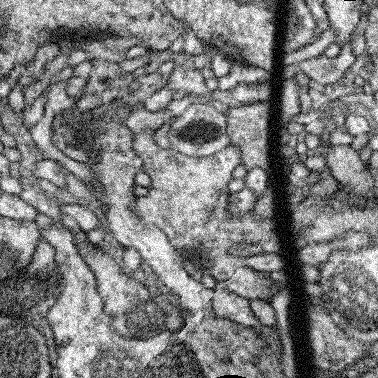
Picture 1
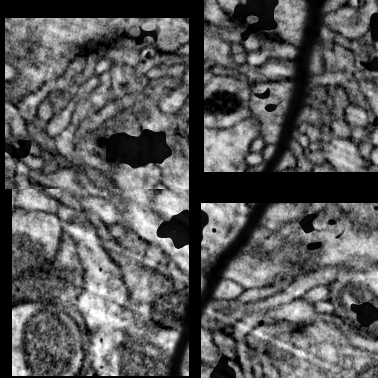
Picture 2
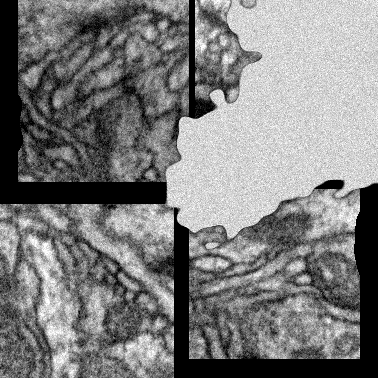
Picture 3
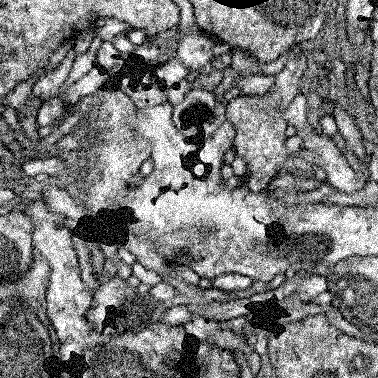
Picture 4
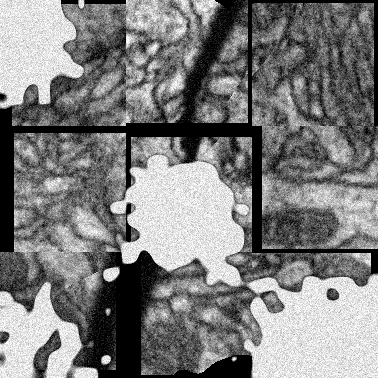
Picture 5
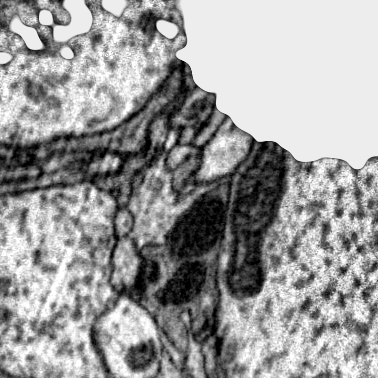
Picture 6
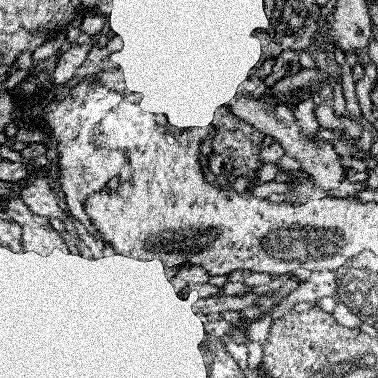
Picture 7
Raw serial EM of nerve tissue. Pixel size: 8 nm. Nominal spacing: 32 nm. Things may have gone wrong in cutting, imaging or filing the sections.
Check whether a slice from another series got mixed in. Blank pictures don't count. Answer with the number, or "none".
6

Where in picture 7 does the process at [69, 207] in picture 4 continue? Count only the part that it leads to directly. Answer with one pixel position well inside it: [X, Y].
[40, 198]

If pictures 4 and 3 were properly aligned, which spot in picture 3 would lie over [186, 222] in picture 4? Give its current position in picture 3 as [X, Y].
[169, 237]

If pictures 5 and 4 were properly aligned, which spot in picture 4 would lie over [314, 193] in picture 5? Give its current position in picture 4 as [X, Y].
[311, 214]

